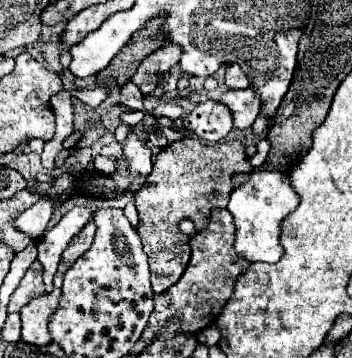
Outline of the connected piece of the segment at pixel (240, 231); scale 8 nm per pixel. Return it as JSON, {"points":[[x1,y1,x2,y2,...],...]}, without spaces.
{"points":[[257,171,246,184,235,187,227,205,227,210,235,221,235,253,247,261,279,261,283,255,283,249,279,245,279,225,295,207,297,195,289,187,289,177,279,175,278,171]]}

